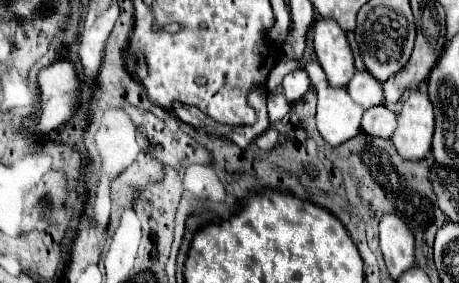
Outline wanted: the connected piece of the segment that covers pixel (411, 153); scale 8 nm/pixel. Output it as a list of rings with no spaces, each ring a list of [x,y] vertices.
[[[415,89],[403,103],[399,125],[391,135],[397,153],[405,159],[423,159],[433,139],[433,105],[429,95]]]

